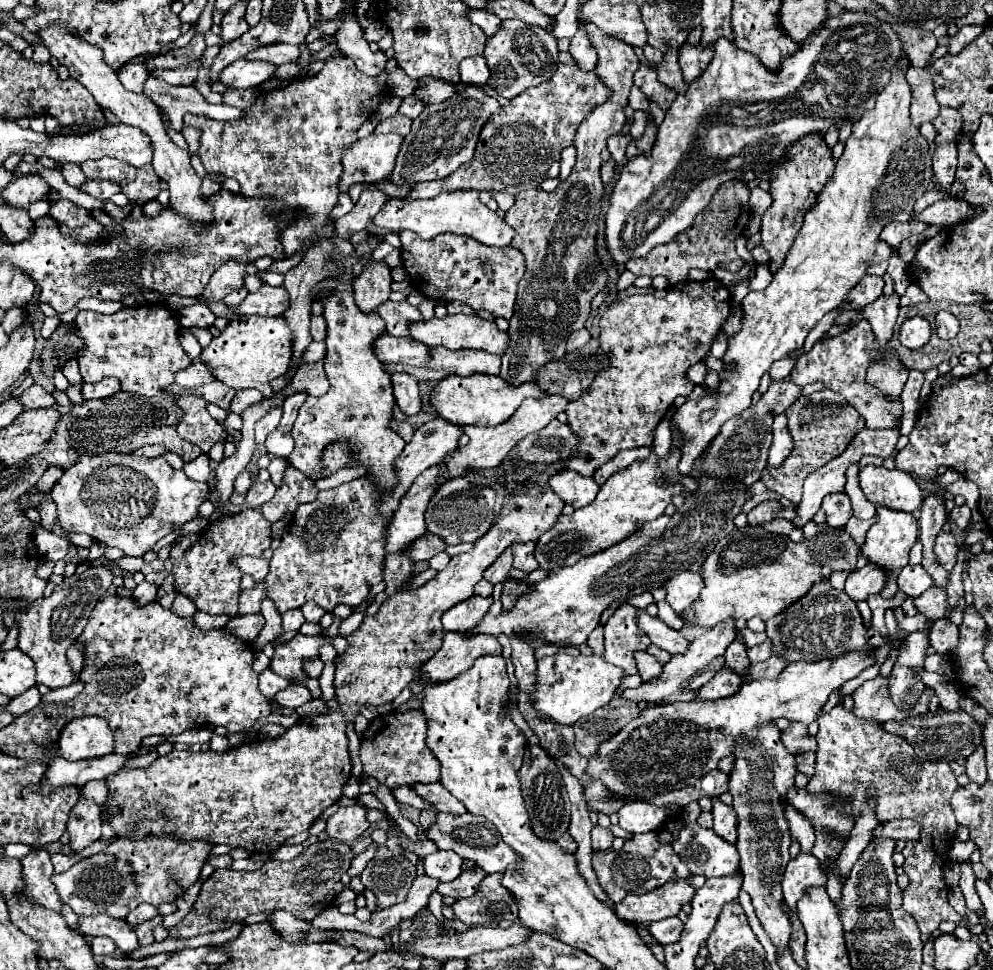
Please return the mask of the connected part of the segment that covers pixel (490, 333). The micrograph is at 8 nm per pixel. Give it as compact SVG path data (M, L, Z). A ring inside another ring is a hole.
M445 316L445 318L433 318L429 322L417 322L411 326L411 336L427 346L445 346L449 350L463 350L463 348L475 348L485 350L489 354L501 356L503 350L507 350L507 332L501 332L495 322L489 322L479 316Z

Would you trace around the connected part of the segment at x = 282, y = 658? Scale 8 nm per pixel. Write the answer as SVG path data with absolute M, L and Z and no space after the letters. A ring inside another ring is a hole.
M297 634L293 640L285 644L275 646L275 654L271 658L271 670L285 676L287 680L293 678L307 678L303 672L303 660L307 658L317 658L319 656L319 646L325 640L321 636L303 636Z

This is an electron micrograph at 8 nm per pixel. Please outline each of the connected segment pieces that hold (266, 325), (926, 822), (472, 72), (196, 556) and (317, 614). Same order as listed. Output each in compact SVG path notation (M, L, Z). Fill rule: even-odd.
M241 316L231 320L221 336L213 338L213 342L201 352L203 364L211 370L211 374L233 390L255 388L263 396L273 392L271 380L283 376L291 362L291 330L283 316Z
M837 704L833 710L823 712L819 710L819 732L817 732L817 768L815 776L809 780L807 788L811 792L833 792L841 798L841 804L851 802L853 804L853 816L859 818L859 812L867 806L867 788L877 790L877 818L913 818L921 822L921 840L919 842L907 842L903 856L905 856L905 874L909 876L909 886L903 894L903 908L917 920L919 930L923 934L931 934L937 930L937 926L945 920L949 922L961 922L961 914L957 914L949 906L949 886L943 880L943 864L939 860L947 860L947 852L955 840L955 814L949 806L951 794L959 788L955 774L947 762L923 762L915 756L913 748L899 736L893 736L881 728L879 722L867 722L861 718L855 718L853 710L847 710L843 704Z
M473 56L461 62L461 82L465 84L485 84L489 78L489 68L483 56Z
M243 510L233 516L219 516L215 522L211 522L201 534L199 540L193 542L183 558L179 562L167 560L155 560L149 564L143 564L143 558L131 558L131 556L121 556L113 564L117 564L123 572L143 572L145 580L161 586L167 578L169 572L173 572L173 582L175 582L175 592L185 594L197 610L207 612L207 614L227 614L227 616L237 616L239 610L239 592L241 592L241 576L235 566L231 566L231 558L241 554L241 556L261 556L263 550L267 550L271 544L271 522L265 520L261 512L255 510Z
M307 602L303 608L303 614L305 614L305 620L307 622L319 622L321 616L325 614L325 610L321 606L315 606L315 602Z

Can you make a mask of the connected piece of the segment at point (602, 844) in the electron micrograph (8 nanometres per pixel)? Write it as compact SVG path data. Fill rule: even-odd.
M595 826L595 828L591 830L591 840L593 840L593 848L595 848L595 850L607 850L607 848L611 848L613 838L615 838L615 836L613 836L611 830L607 830L607 828Z

